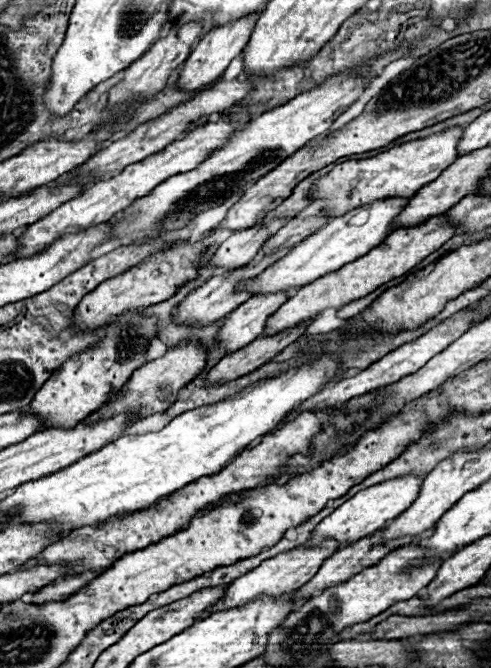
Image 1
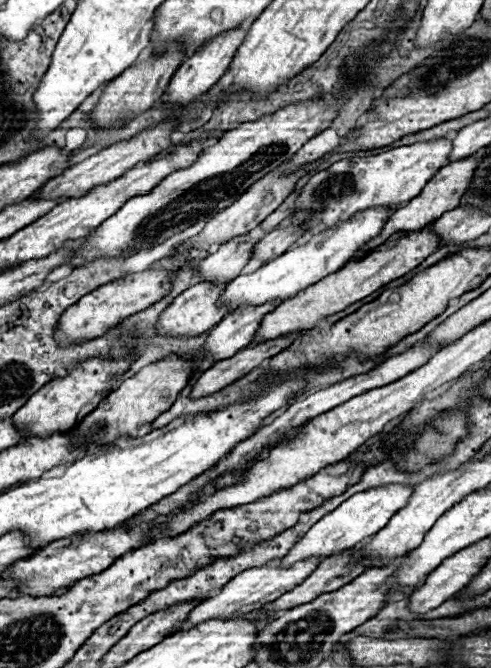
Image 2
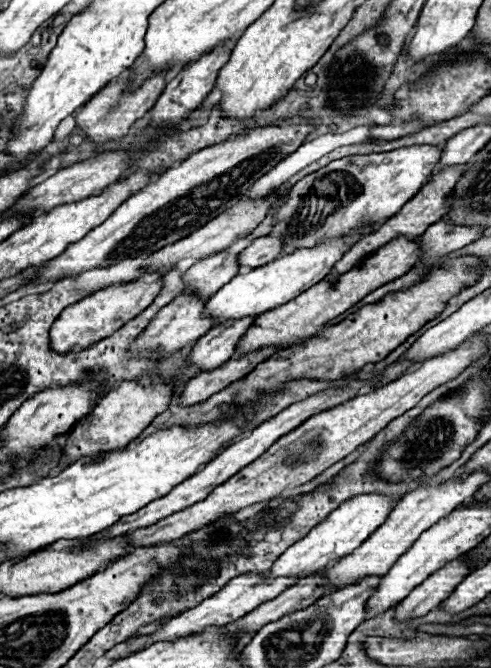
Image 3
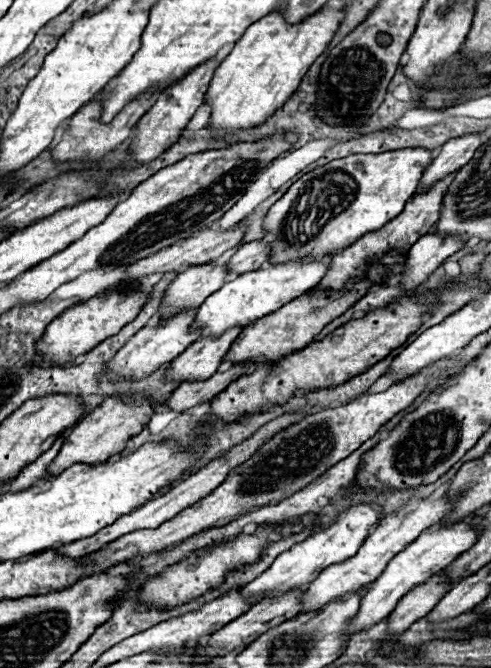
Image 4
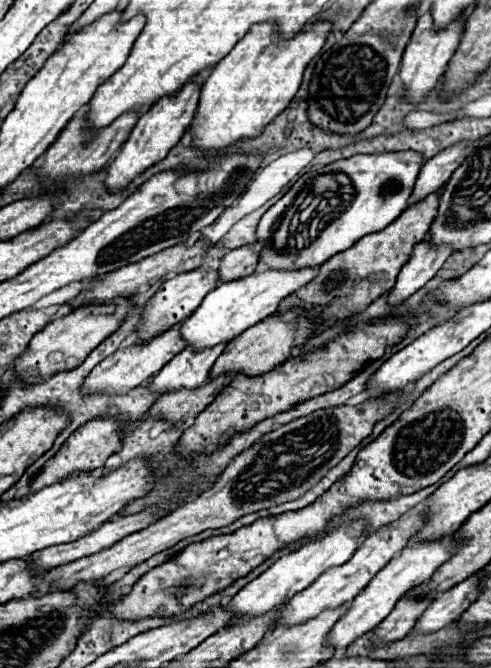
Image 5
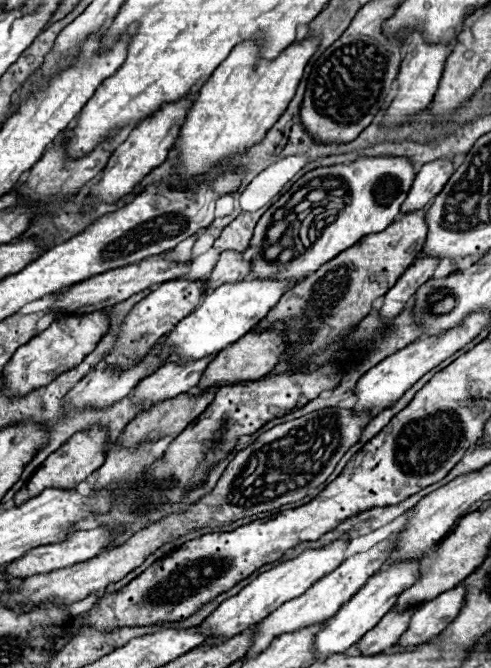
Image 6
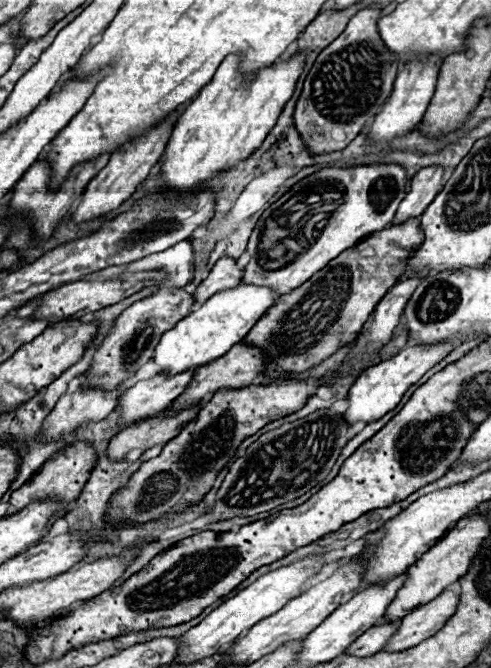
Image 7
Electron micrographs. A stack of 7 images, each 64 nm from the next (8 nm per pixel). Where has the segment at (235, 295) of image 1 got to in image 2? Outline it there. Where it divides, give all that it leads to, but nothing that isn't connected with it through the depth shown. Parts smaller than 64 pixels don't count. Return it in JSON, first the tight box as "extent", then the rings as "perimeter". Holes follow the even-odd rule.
{"extent":[156,282,228,336],"perimeter":[[[200,282],[194,288],[188,288],[162,312],[156,332],[172,336],[198,336],[210,330],[222,316],[228,314],[224,306],[218,306],[218,298],[224,292],[226,284],[218,282]]]}

